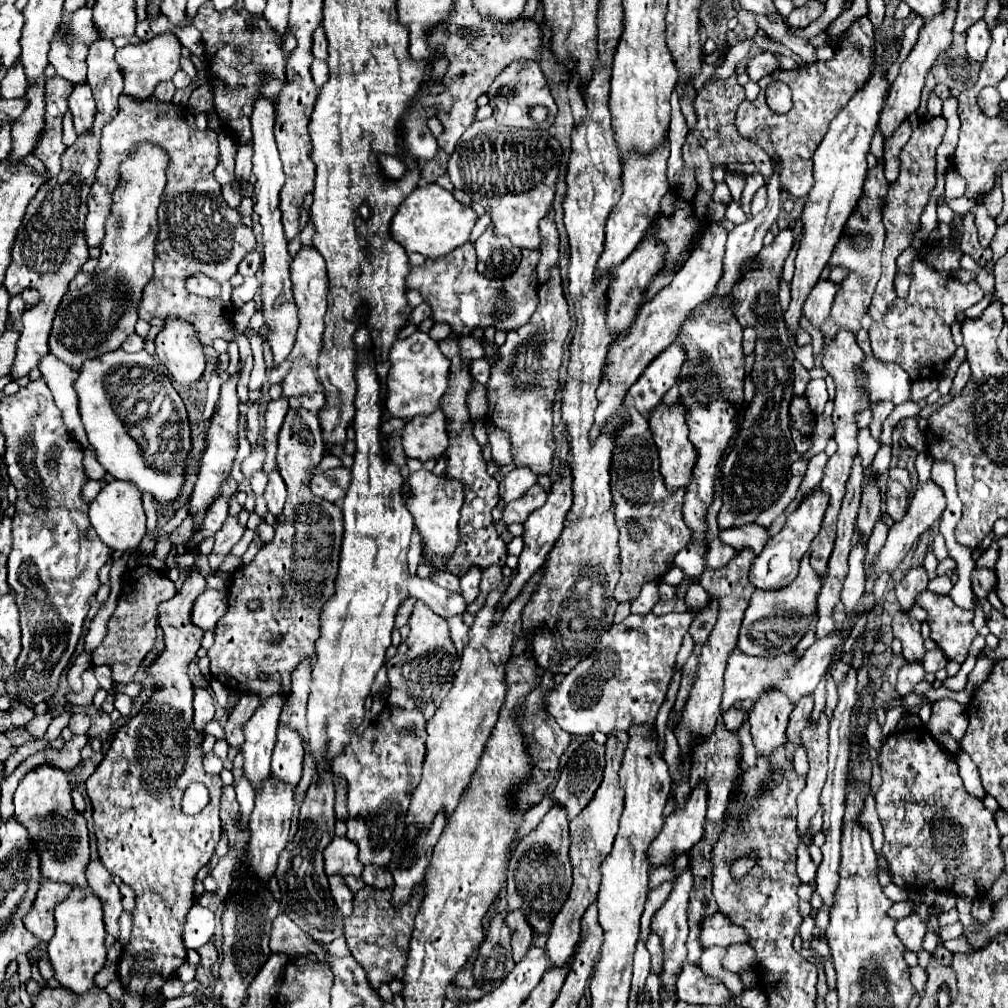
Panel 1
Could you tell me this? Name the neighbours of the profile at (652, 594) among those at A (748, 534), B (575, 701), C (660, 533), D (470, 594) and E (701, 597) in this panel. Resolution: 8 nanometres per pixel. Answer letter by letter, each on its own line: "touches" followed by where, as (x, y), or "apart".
A: apart
B: touches (641, 614)
C: touches (642, 587)
D: apart
E: apart

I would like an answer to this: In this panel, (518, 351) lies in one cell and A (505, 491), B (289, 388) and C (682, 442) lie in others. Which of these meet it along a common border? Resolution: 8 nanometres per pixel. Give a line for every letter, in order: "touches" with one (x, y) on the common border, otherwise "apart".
A: touches (527, 468)
B: apart
C: apart

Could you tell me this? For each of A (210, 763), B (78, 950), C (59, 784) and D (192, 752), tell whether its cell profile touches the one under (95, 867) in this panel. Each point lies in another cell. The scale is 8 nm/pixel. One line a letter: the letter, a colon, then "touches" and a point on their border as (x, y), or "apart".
A: apart
B: touches (101, 905)
C: touches (85, 873)
D: touches (106, 867)

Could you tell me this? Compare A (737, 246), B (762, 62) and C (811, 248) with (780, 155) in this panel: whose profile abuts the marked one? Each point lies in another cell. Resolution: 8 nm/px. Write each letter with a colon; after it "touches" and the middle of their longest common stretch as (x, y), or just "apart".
A: touches (779, 181)
B: touches (768, 74)
C: touches (826, 133)

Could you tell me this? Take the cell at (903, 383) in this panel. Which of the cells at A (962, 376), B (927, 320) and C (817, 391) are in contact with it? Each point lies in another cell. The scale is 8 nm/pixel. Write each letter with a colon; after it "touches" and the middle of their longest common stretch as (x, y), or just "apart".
A: apart
B: touches (894, 362)
C: apart

